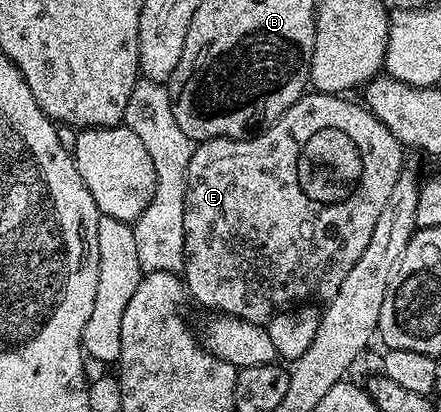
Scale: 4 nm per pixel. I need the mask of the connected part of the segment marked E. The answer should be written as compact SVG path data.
M314 90L308 91L297 102L293 102L293 106L289 106L289 110L285 110L285 114L281 114L281 118L277 118L268 128L262 129L255 133L254 136L248 136L245 140L230 140L229 138L217 138L216 140L205 140L195 144L195 153L193 158L189 158L189 170L187 171L187 185L185 186L185 254L183 255L183 281L184 287L191 295L203 306L213 309L213 312L233 316L243 321L257 325L264 325L273 316L281 311L290 309L298 304L309 302L311 298L315 297L320 302L326 302L335 296L341 284L345 282L346 275L350 270L353 270L354 264L357 263L357 258L361 258L361 253L364 252L365 246L369 246L369 237L373 234L373 225L377 223L377 218L381 214L381 209L385 206L385 202L389 199L389 194L393 191L393 186L397 183L397 178L401 174L403 165L405 163L405 149L400 144L397 138L393 138L393 134L389 134L389 130L372 112L359 102L354 104L353 101L347 100L351 98L344 98L339 94L332 94L329 92L316 92Z

